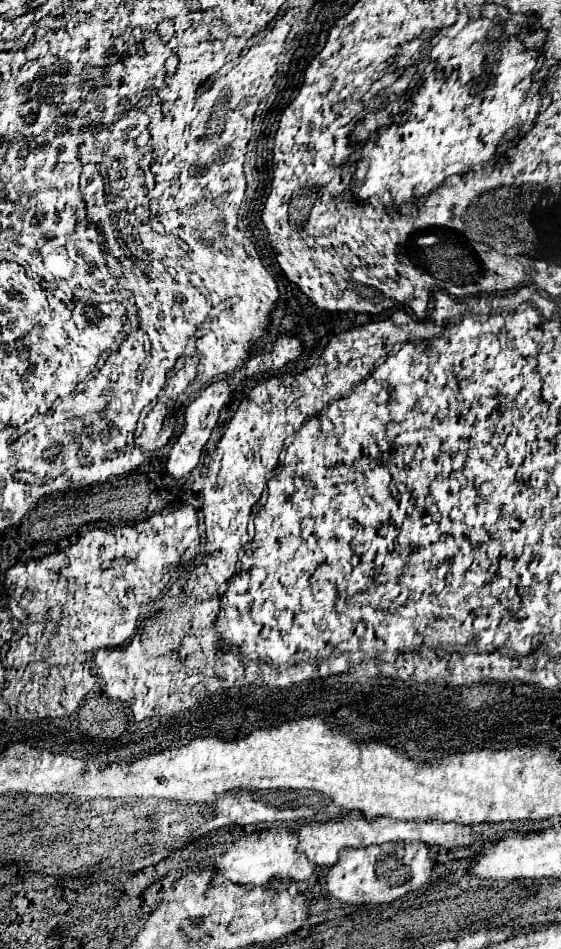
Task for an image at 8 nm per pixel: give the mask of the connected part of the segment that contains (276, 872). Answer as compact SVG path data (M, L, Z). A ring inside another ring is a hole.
M269 829L241 835L215 863L217 877L213 885L233 881L239 885L267 885L273 877L291 877L295 881L305 881L315 873L315 865L305 859L303 853L295 851L297 837L287 829Z

